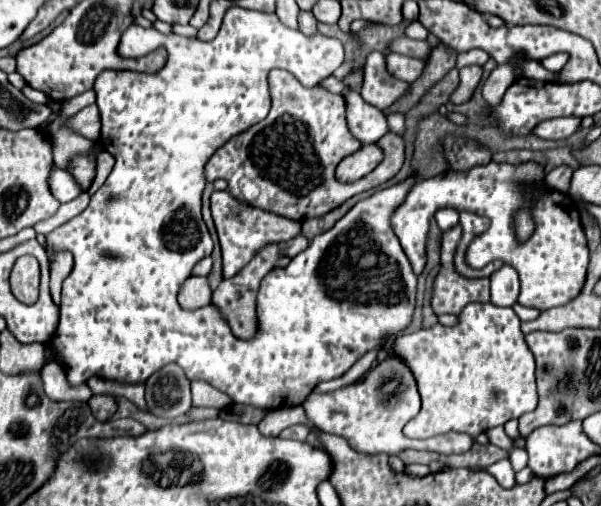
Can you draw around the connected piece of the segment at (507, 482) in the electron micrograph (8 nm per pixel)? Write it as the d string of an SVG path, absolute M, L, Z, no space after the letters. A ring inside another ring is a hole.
M504 459L504 461L498 461L494 463L490 469L488 469L496 479L498 483L504 487L504 489L512 489L516 485L516 479L514 479L514 470L510 464L509 459Z

